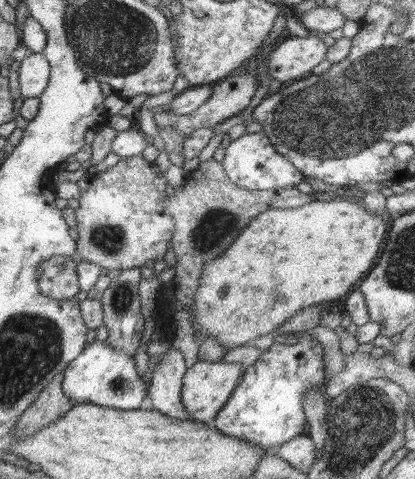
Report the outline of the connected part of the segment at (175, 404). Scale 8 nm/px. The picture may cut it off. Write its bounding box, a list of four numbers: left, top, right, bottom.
[146,345,197,422]

